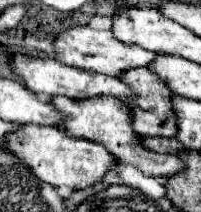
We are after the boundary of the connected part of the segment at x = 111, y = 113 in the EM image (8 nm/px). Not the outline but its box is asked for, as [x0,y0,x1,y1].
[49,96,185,176]

